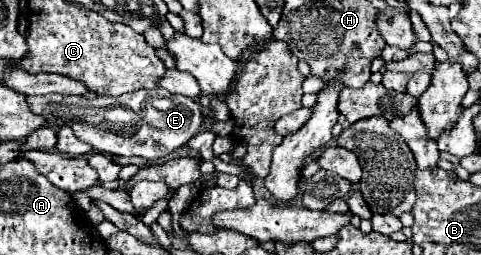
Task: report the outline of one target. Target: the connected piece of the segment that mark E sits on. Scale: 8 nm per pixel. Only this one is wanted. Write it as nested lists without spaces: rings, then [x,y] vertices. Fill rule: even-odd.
[[[154,88],[150,92],[136,90],[124,96],[96,98],[62,94],[28,96],[28,102],[36,114],[48,120],[48,124],[74,128],[76,136],[92,144],[94,150],[120,156],[142,156],[148,160],[168,156],[172,150],[184,146],[202,130],[204,122],[204,114],[198,102],[188,96],[164,92],[162,88]]]

